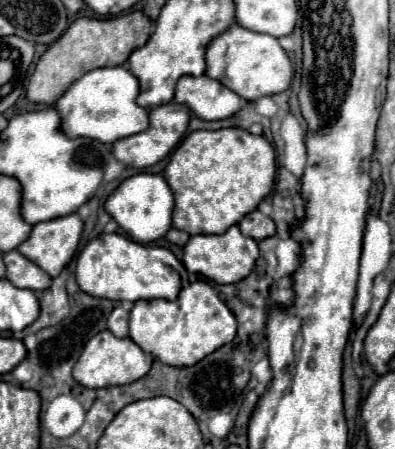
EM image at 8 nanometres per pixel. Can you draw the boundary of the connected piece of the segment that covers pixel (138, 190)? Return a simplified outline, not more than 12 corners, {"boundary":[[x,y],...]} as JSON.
{"boundary":[[162,175],[128,177],[106,211],[152,243],[172,227],[174,195]]}

